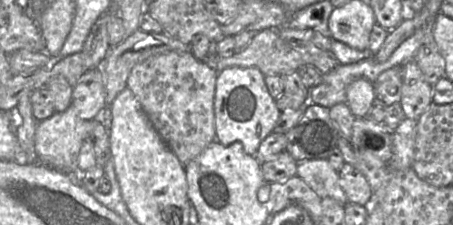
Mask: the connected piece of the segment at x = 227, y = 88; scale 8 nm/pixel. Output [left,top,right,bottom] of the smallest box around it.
[214,67,281,156]

